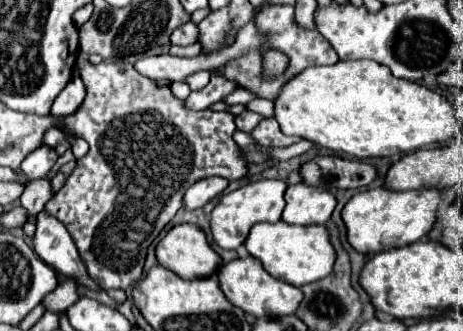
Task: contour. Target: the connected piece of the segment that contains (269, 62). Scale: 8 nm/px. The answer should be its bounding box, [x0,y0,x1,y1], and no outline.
[263,50,289,78]

